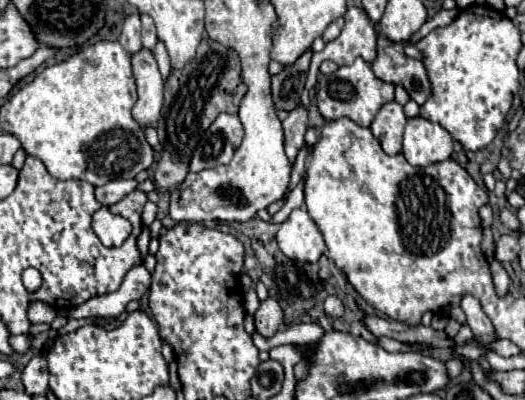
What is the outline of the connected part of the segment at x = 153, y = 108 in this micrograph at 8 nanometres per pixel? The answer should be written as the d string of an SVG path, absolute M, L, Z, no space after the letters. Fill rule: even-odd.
M143 48L141 52L131 56L131 64L139 94L139 100L131 110L133 118L143 130L149 126L157 128L157 120L161 116L163 106L163 78L159 74L153 52Z

